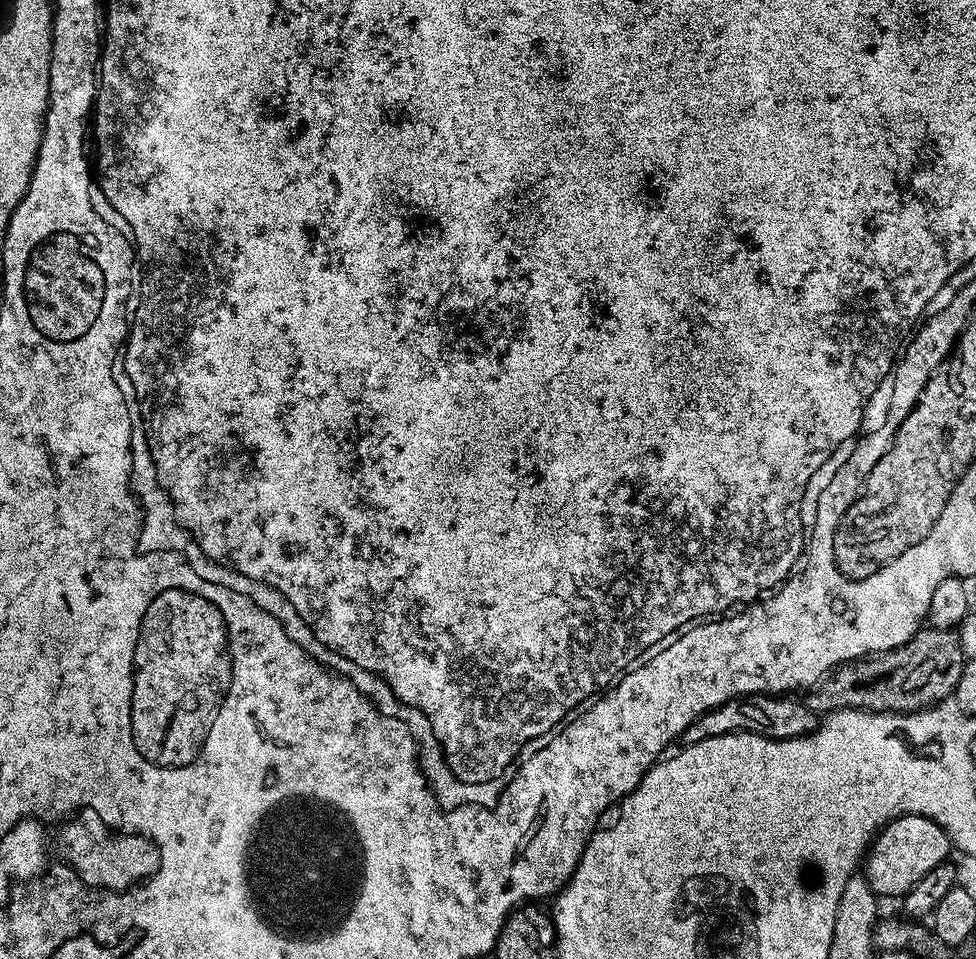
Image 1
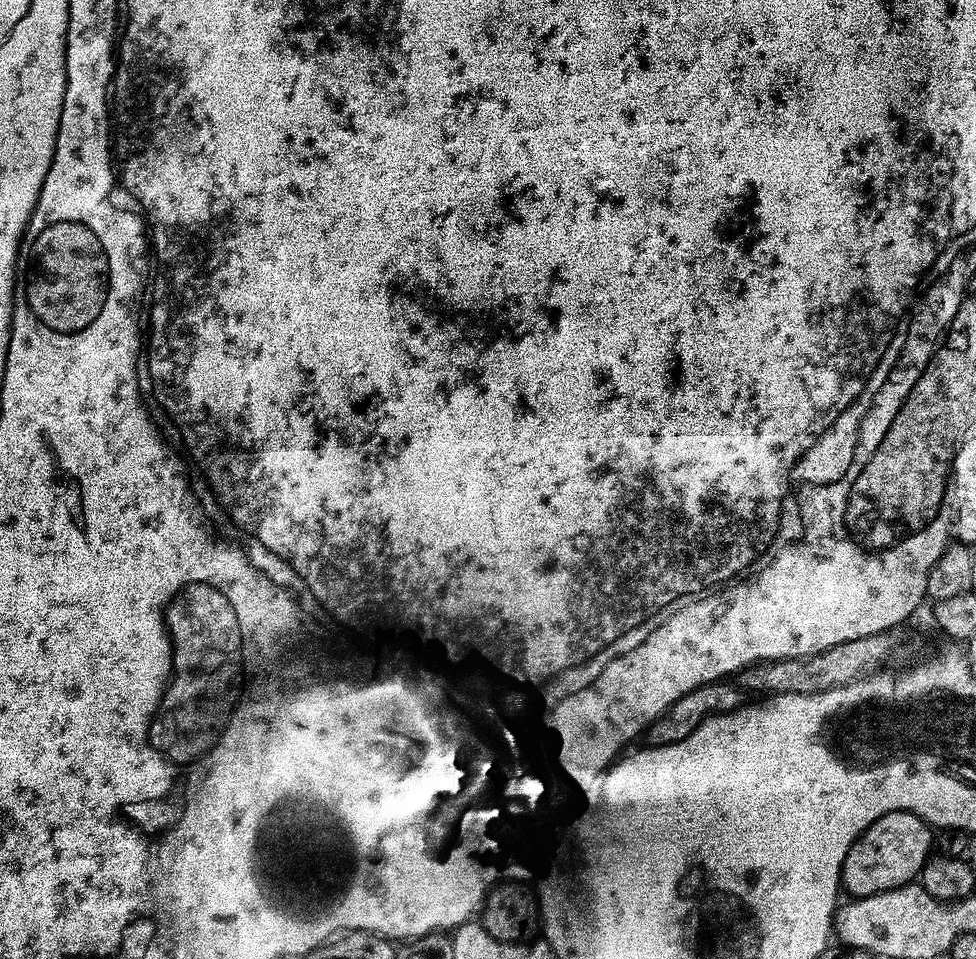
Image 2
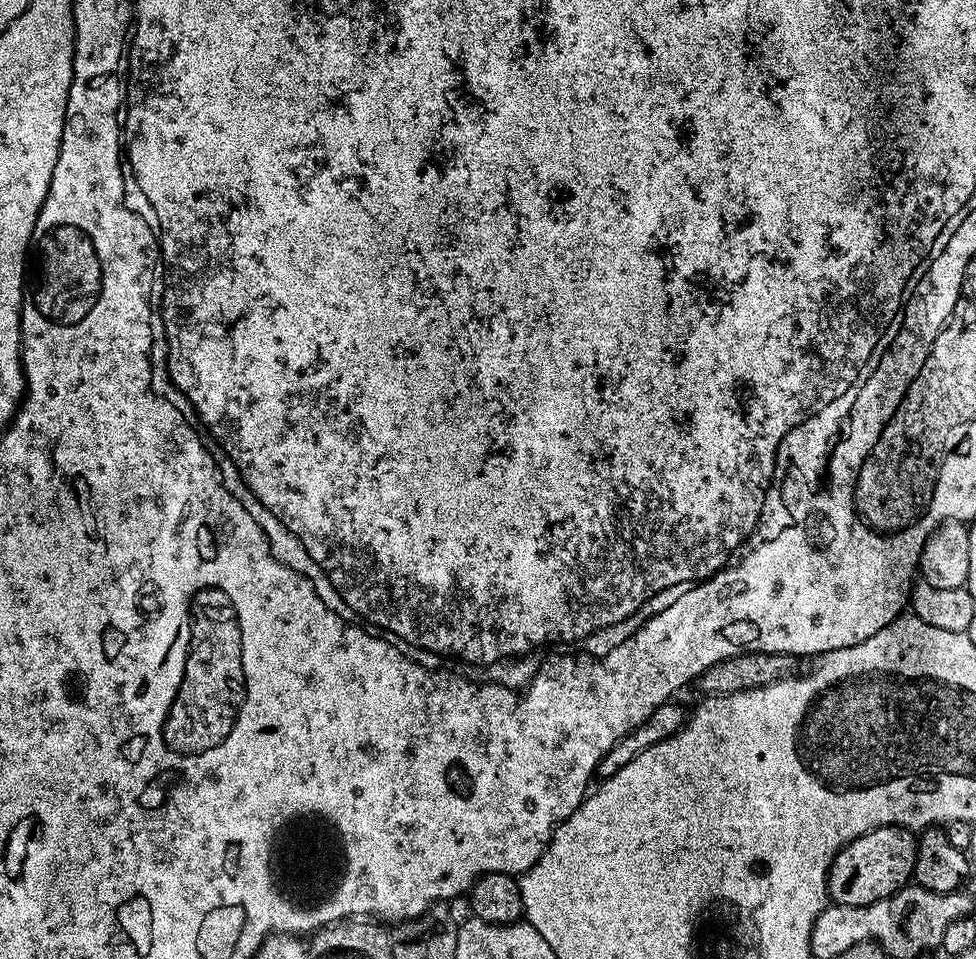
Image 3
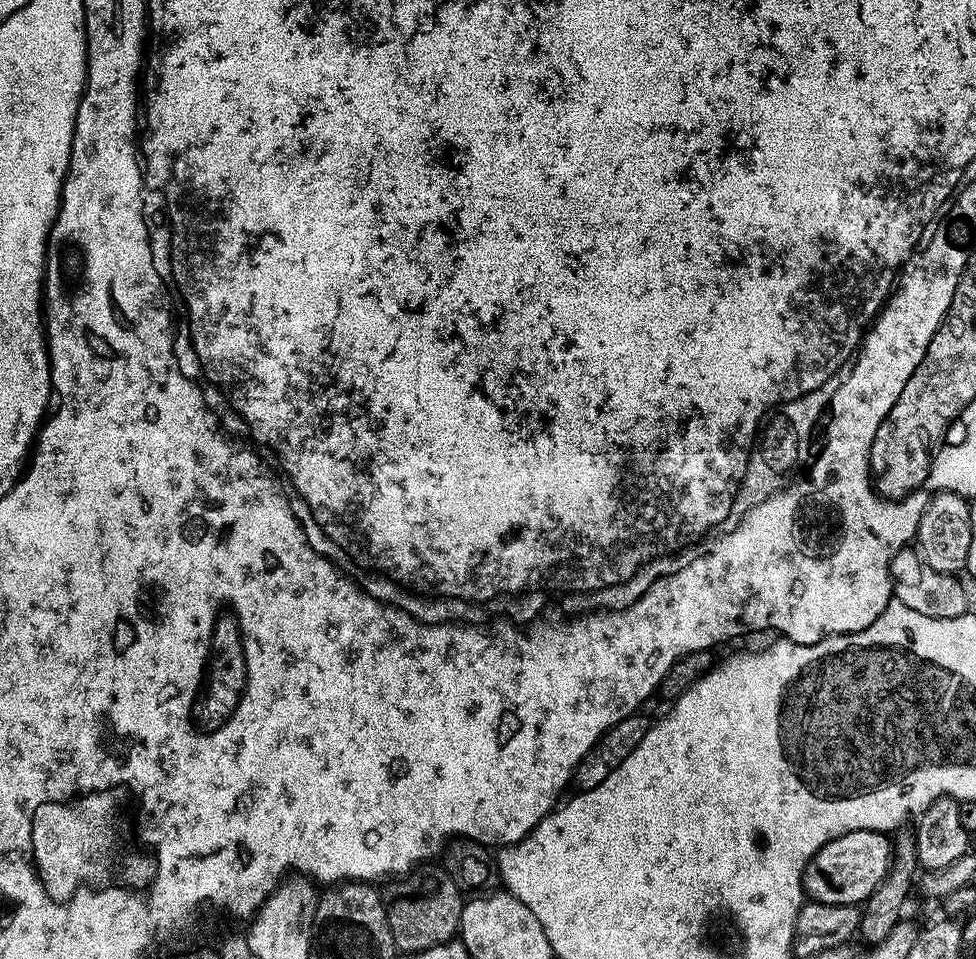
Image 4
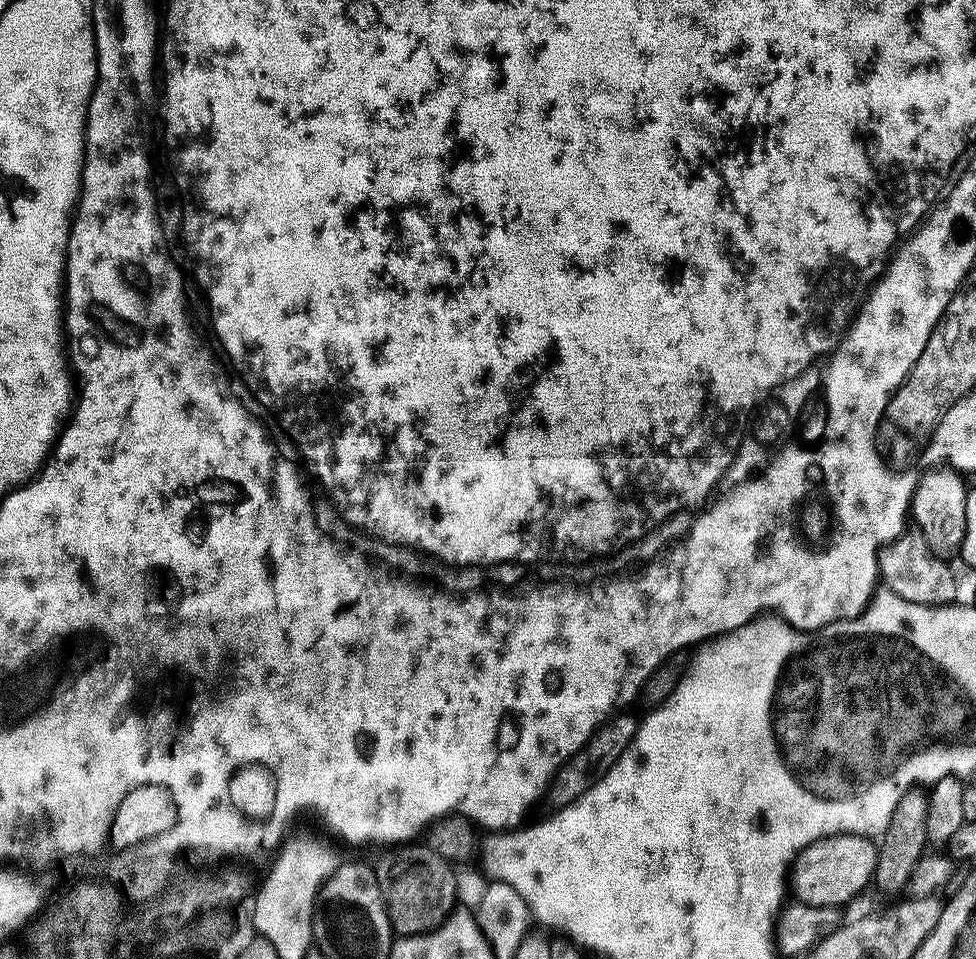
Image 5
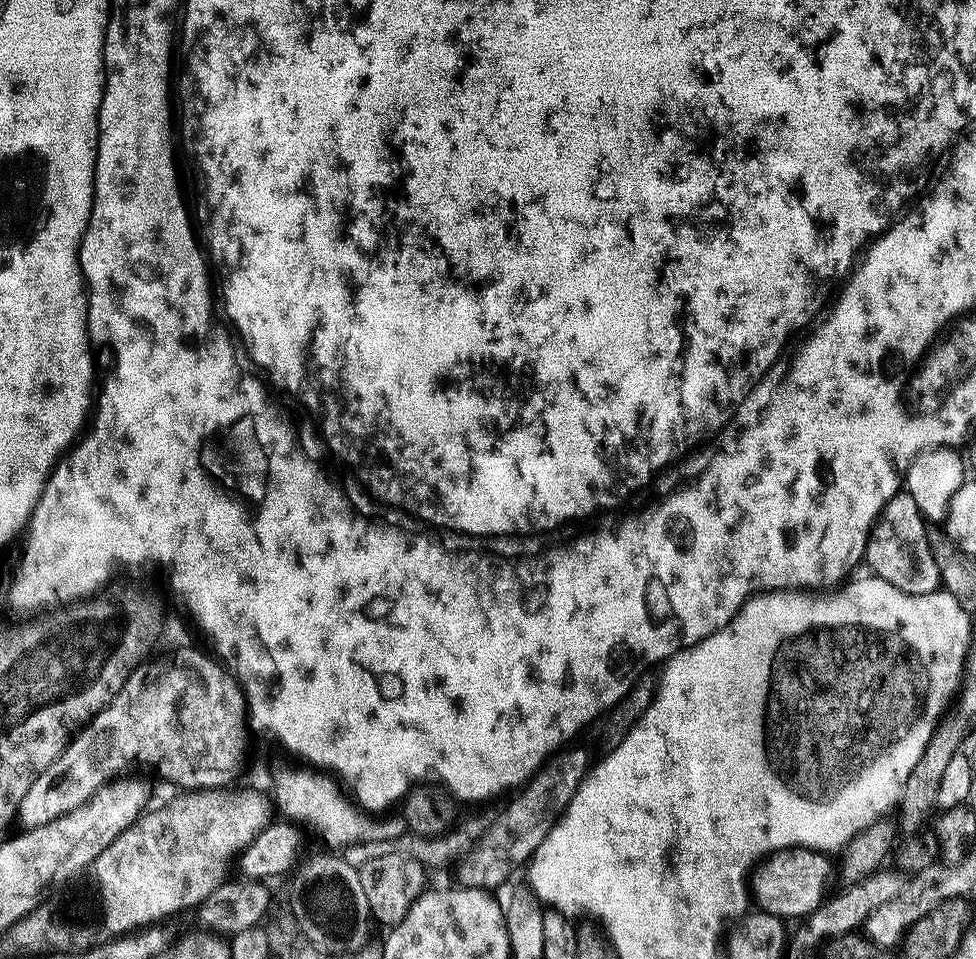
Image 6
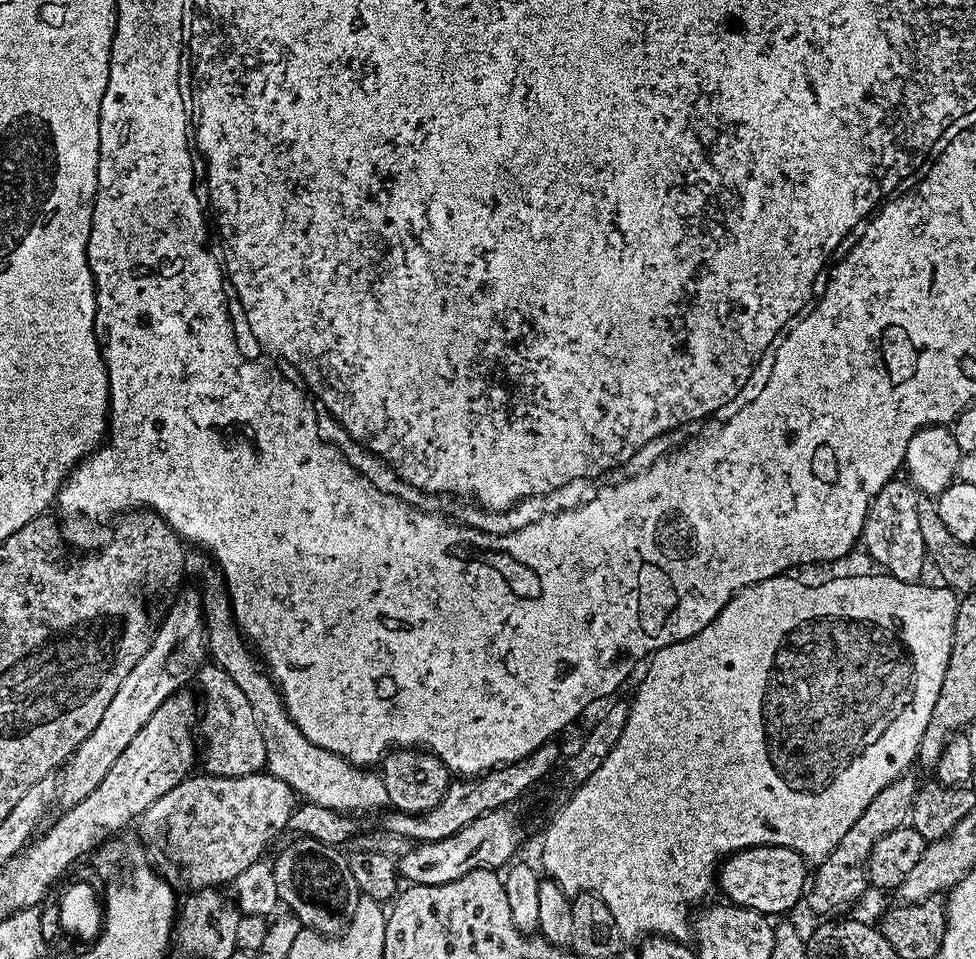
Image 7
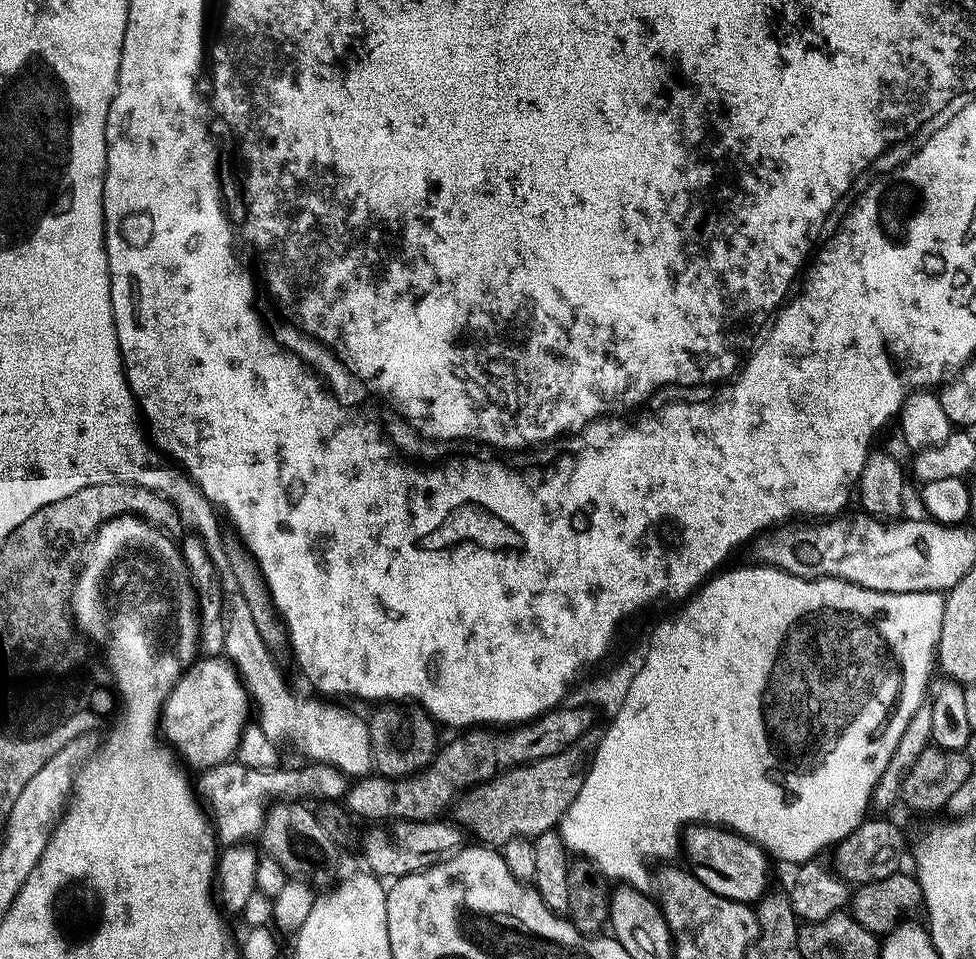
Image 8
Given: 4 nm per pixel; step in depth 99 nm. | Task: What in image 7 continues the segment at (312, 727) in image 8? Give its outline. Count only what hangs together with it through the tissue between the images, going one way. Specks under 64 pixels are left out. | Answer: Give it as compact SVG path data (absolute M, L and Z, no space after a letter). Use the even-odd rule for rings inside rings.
M200 555L204 556L196 556L193 560L191 557L187 561L186 568L191 575L193 572L200 579L208 650L214 663L226 674L230 674L254 708L258 726L261 727L261 742L265 748L264 763L268 775L282 778L296 791L297 797L303 798L309 804L326 806L349 814L356 814L359 808L383 809L388 804L388 796L380 774L365 770L349 760L344 760L338 754L310 742L310 738L306 738L302 730L298 730L295 722L288 717L279 687L236 624L232 613L232 599L219 564L211 555Z

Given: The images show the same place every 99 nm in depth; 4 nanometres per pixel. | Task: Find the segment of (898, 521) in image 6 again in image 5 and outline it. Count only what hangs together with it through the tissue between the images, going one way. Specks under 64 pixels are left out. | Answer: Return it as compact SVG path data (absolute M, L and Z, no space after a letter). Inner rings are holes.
M904 530L896 540L891 540L880 550L878 576L883 587L889 588L898 598L919 604L950 604L955 601L955 571L947 568L945 561L936 556L918 530Z

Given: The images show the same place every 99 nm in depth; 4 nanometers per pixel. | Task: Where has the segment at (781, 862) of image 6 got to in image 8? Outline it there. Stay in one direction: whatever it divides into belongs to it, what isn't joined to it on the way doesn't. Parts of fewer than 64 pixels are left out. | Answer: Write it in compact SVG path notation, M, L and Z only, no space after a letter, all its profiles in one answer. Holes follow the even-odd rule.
M707 825L689 827L682 836L682 860L683 856L700 887L722 898L752 906L769 891L768 853L734 832Z

